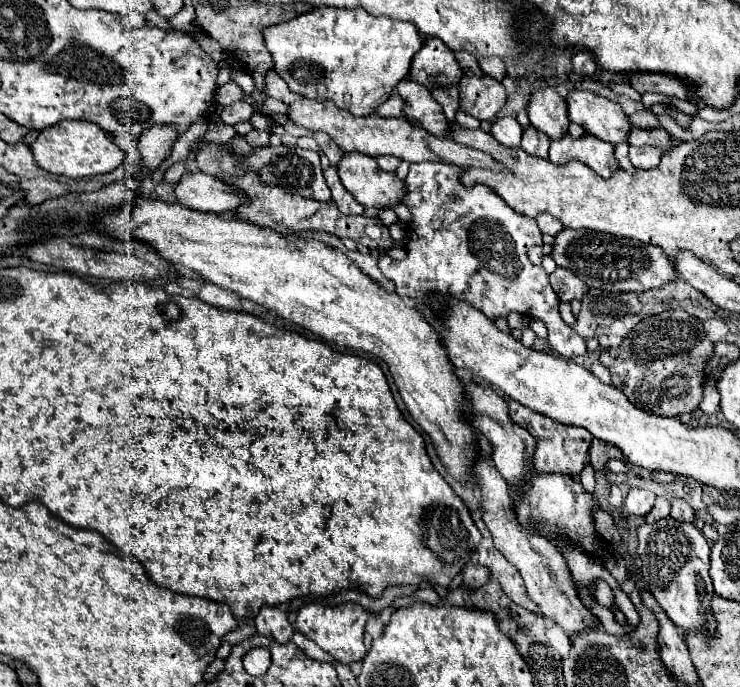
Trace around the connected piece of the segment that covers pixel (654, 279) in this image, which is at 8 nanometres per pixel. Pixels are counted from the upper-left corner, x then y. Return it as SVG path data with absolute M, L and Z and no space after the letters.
M563 229L555 237L551 257L559 267L571 269L591 289L601 289L609 293L621 293L621 291L641 293L677 279L677 271L673 263L657 245L615 237L607 233L597 233L589 229Z

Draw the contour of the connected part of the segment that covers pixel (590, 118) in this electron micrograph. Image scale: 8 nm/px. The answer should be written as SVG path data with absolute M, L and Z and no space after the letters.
M573 89L569 91L565 101L567 101L569 119L585 127L587 133L611 145L617 145L619 141L627 141L627 133L629 133L627 115L617 103L611 103L611 99Z

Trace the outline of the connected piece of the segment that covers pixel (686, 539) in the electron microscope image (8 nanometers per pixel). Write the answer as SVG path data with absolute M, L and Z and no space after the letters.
M663 519L655 525L641 525L637 529L639 545L637 555L641 559L641 579L665 609L667 617L677 625L681 633L699 631L709 625L711 637L715 633L715 619L711 617L711 597L715 597L709 577L709 553L711 547L703 533L693 523L681 523L675 519Z

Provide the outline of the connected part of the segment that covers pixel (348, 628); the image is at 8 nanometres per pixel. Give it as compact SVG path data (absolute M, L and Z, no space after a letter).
M307 603L299 609L295 625L297 625L297 631L301 631L307 639L315 641L335 661L349 665L353 661L361 661L367 653L367 649L363 645L363 631L365 631L367 617L369 617L369 613L359 603L343 603L337 607Z

